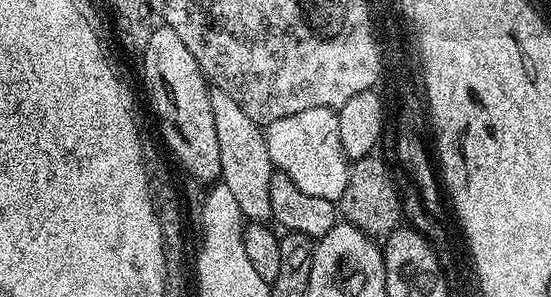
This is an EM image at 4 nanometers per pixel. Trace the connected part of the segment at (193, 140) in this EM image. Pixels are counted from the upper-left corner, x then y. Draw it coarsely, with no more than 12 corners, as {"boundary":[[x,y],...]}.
{"boundary":[[182,38],[140,59],[159,137],[202,184],[221,172],[208,80]]}

